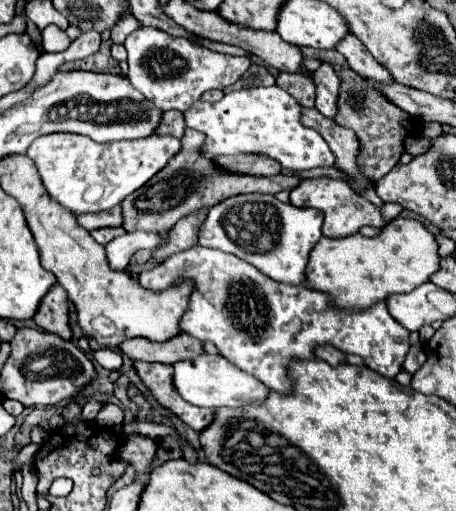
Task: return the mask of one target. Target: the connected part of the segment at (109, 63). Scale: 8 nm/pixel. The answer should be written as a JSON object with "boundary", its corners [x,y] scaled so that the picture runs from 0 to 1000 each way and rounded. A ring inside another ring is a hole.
{"boundary":[[[224,82],[219,102],[197,110],[193,117],[171,117],[171,121],[149,121],[136,125],[132,137],[149,141],[149,137],[193,137],[193,141],[237,141],[237,145],[263,145],[263,129],[259,121],[246,114],[241,106],[241,90],[246,82]]]}

